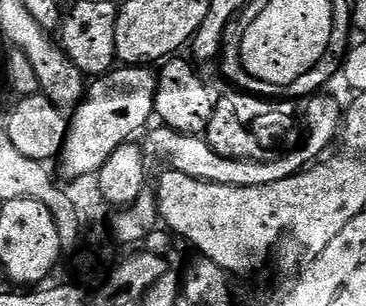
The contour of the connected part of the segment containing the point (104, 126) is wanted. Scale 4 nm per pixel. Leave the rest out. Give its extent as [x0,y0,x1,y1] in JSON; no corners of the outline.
[60,65,157,178]

